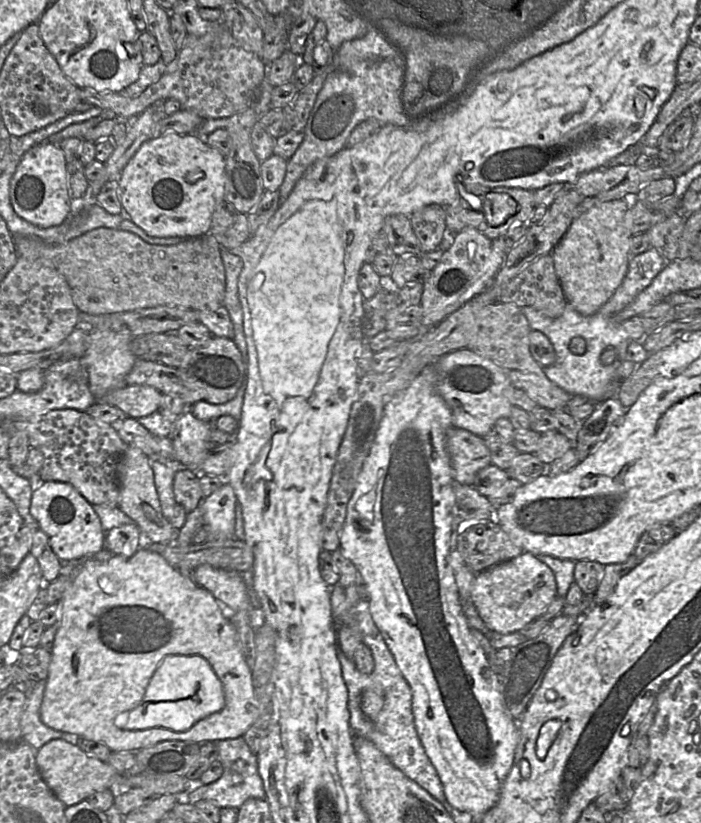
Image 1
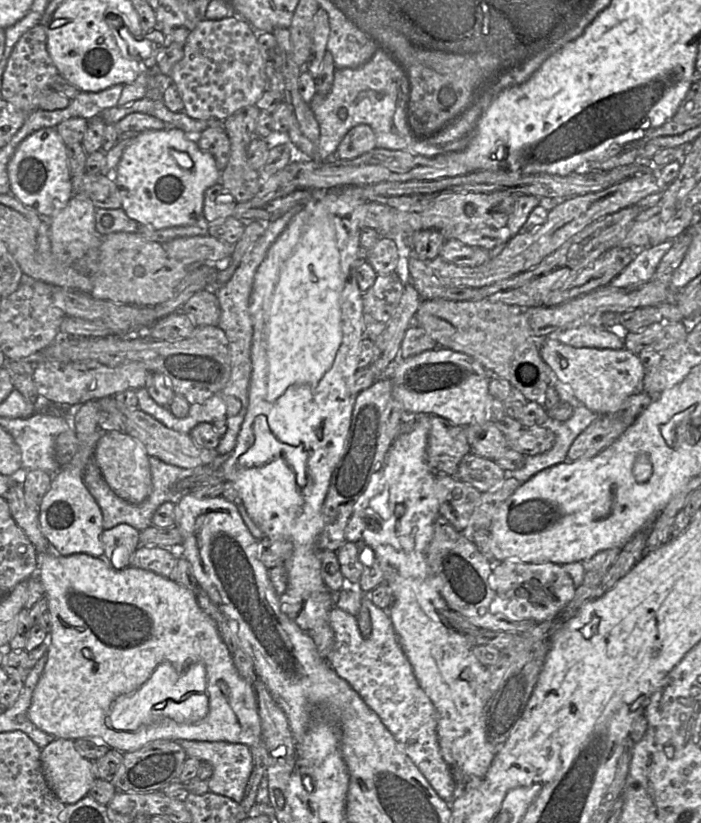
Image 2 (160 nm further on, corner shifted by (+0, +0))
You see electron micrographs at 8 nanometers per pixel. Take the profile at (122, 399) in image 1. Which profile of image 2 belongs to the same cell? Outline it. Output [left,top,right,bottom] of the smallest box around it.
[39,400,104,558]

